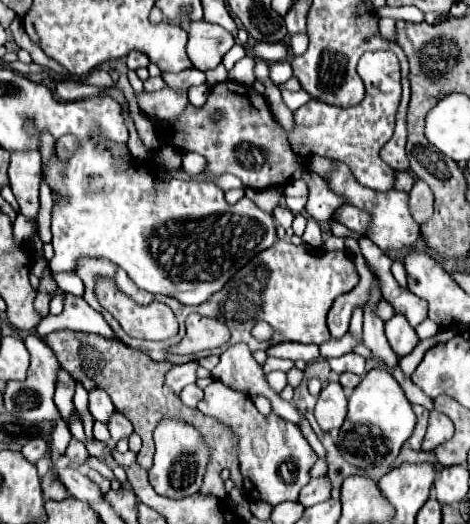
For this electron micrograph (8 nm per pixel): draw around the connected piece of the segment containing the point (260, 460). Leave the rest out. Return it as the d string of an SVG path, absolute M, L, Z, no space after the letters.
M219 381L205 387L205 397L199 401L197 409L229 425L241 437L239 463L243 483L251 499L277 505L283 501L295 501L299 497L299 491L309 483L309 471L317 461L317 455L297 425L277 417L275 413L261 415L249 395L233 391Z

